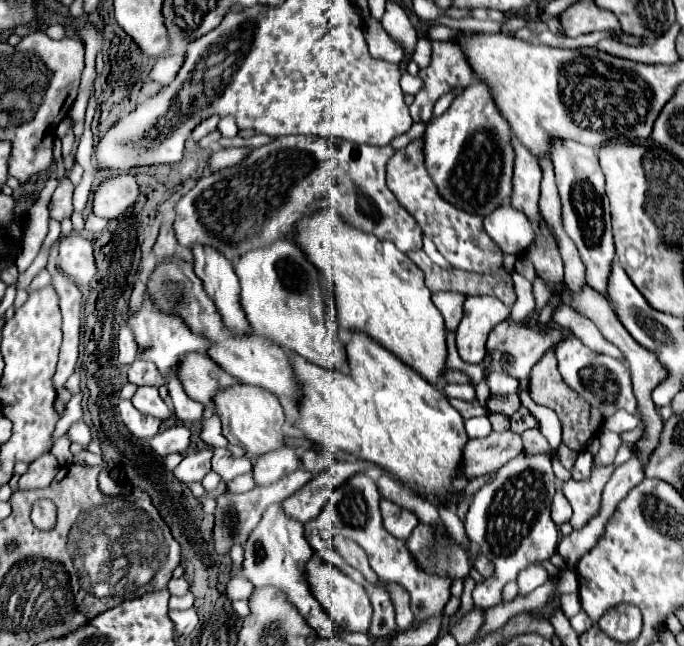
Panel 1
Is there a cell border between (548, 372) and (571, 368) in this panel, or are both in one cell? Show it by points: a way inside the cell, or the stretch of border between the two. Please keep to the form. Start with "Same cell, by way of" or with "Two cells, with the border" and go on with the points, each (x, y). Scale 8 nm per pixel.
Two cells, with the border (555, 347), (558, 370), (564, 382), (582, 396), (586, 402), (589, 402), (593, 409), (597, 409), (604, 420)

